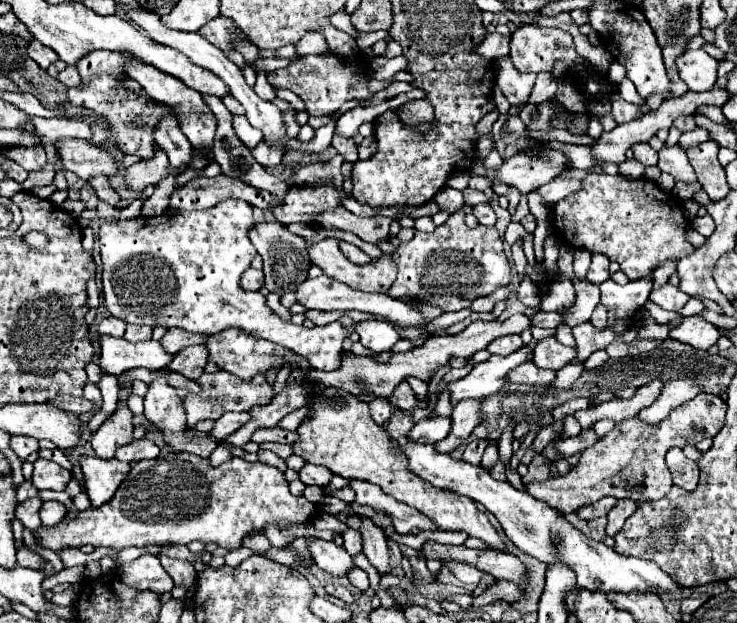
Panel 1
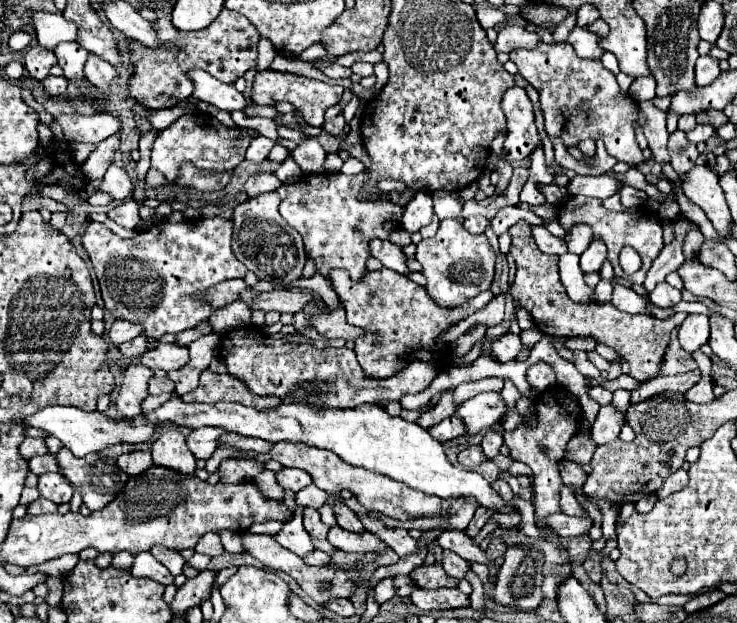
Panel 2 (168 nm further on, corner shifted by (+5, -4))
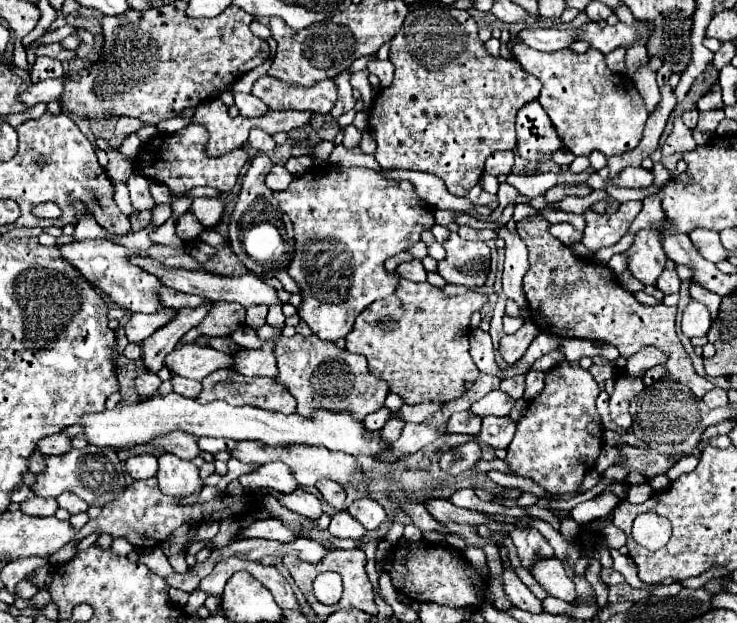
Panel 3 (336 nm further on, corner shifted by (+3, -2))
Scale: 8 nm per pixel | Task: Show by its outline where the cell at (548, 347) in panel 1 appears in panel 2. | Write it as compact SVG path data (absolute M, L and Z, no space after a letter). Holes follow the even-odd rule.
M537 362L529 368L527 372L527 382L531 388L537 388L537 390L547 390L549 386L553 386L557 380L555 380L555 372L549 364L545 362Z

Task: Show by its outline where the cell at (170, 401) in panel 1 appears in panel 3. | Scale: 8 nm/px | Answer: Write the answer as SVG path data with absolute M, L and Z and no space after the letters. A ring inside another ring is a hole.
M161 454L157 460L157 480L163 494L189 496L201 490L203 482L199 478L199 468L191 460L183 460L175 454Z

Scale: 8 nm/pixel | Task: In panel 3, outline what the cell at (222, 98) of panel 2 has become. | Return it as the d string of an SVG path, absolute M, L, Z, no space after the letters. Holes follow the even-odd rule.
M235 92L235 106L239 108L241 116L249 116L249 118L255 118L255 116L263 116L269 108L259 100L255 98L253 94L241 94L241 92Z

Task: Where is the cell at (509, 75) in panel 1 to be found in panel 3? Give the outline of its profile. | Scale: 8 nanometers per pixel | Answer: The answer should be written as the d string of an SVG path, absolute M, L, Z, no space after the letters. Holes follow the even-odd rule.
M527 102L517 114L517 154L525 160L541 160L563 148L541 104Z

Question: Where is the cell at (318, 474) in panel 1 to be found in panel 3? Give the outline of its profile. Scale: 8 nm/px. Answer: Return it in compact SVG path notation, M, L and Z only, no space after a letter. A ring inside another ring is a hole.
M281 462L263 464L259 470L241 476L239 482L243 488L247 488L251 492L255 492L257 488L273 488L283 494L291 494L297 488L301 488L299 482L295 482L295 478L291 478L291 470L287 470L287 466L283 466Z

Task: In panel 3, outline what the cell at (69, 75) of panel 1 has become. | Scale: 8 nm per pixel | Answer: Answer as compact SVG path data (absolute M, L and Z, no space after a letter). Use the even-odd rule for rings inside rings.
M65 76L63 78L49 78L37 84L31 84L25 92L19 94L19 100L25 102L27 106L35 106L39 102L49 104L51 100L59 100L63 94L63 86L65 86Z

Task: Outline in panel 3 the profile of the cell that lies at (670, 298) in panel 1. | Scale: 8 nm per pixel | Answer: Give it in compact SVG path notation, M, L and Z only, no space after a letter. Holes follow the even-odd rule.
M663 270L663 274L661 274L659 280L657 280L657 288L659 288L665 296L677 294L677 292L679 292L679 286L681 286L681 280L679 280L679 276L677 276L675 270Z

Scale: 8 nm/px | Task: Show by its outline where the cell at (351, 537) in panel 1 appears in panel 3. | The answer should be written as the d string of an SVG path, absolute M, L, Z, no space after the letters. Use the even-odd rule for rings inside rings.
M341 510L341 512L337 512L337 514L331 516L329 532L335 538L351 538L355 542L361 542L363 536L367 534L367 530L363 528L363 524L357 522L355 518L351 518L351 514L347 514L347 510Z

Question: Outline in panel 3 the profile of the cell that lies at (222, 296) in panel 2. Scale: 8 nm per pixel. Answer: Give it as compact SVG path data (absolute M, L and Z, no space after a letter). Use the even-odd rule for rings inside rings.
M163 286L159 290L159 296L161 296L161 302L169 308L195 308L195 306L201 306L201 304L207 304L211 300L205 300L203 296L193 296L193 294L185 294L185 292L179 292L179 290L173 290L173 288L167 288Z

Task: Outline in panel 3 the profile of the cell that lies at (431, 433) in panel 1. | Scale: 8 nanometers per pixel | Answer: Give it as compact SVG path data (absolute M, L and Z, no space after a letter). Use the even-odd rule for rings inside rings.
M469 410L465 412L455 412L449 422L447 422L447 432L459 432L459 434L473 434L477 436L481 430L481 418L471 414Z

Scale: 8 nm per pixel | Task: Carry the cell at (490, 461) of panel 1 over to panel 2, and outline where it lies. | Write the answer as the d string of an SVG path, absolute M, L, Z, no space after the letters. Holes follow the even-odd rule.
M489 428L489 430L485 432L485 436L483 436L481 446L483 446L483 452L485 452L487 458L497 456L497 454L499 454L499 448L503 446L503 434L497 432L497 430L493 430L493 428Z

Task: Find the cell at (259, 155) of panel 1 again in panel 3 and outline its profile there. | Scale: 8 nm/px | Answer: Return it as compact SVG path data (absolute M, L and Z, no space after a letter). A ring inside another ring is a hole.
M253 128L251 132L249 132L249 144L251 144L251 148L255 148L257 152L261 152L261 154L269 154L273 148L275 148L275 140L271 138L271 136L267 136L263 130L259 130L259 128Z

